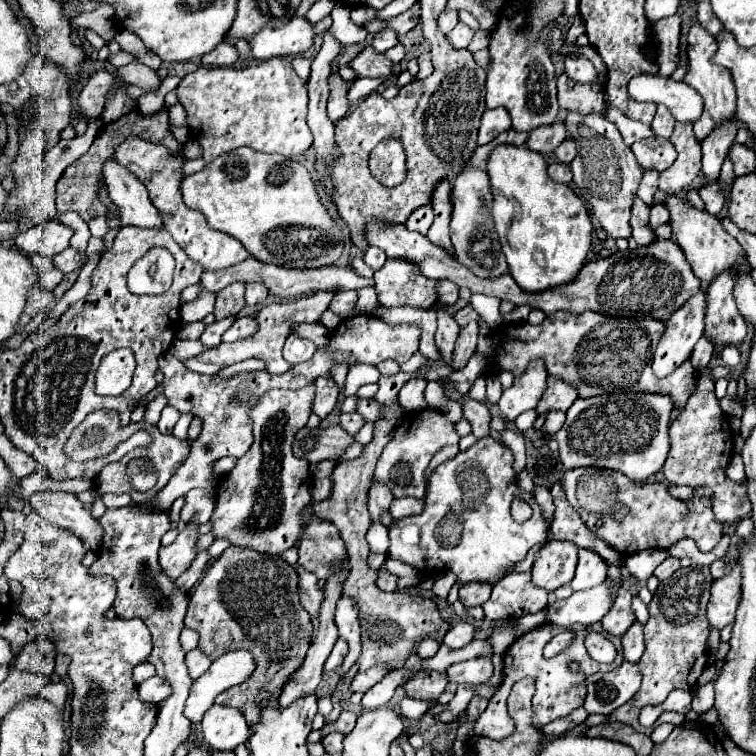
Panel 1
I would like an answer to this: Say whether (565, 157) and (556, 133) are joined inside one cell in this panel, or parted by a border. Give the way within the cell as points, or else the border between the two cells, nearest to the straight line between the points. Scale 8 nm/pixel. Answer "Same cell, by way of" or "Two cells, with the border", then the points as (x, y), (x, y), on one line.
Two cells, with the border (552, 156), (552, 153), (559, 147), (559, 144), (562, 144), (568, 137)

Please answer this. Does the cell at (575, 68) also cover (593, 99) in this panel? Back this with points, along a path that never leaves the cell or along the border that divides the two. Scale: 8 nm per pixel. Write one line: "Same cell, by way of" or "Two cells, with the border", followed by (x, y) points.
Two cells, with the border (564, 73), (567, 74), (567, 76), (571, 80), (574, 80), (575, 82), (580, 82), (584, 85), (593, 83), (595, 80), (598, 79)

